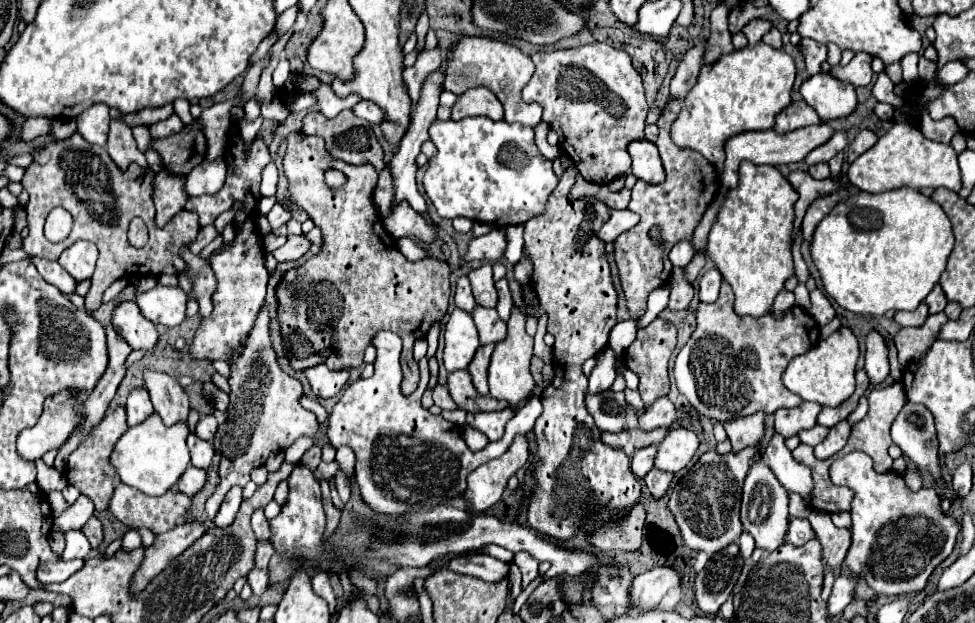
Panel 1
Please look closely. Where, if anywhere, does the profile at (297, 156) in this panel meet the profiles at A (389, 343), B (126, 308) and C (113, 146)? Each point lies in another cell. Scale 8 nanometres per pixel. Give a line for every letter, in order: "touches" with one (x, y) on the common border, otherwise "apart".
A: touches (400, 360)
B: apart
C: apart

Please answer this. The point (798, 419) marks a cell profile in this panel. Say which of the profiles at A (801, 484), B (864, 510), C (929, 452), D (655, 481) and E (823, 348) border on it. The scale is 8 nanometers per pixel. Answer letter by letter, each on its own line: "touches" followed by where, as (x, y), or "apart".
A: touches (780, 434)
B: apart
C: apart
D: apart
E: touches (813, 401)

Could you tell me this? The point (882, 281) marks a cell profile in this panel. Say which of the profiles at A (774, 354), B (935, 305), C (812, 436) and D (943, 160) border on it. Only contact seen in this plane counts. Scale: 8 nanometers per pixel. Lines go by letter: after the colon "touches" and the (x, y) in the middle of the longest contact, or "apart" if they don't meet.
A: apart
B: touches (930, 291)
C: apart
D: touches (887, 190)

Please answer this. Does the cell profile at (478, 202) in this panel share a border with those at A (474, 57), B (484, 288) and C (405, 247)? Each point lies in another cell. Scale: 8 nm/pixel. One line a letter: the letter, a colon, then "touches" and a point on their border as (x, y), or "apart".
A: touches (517, 123)
B: apart
C: apart

